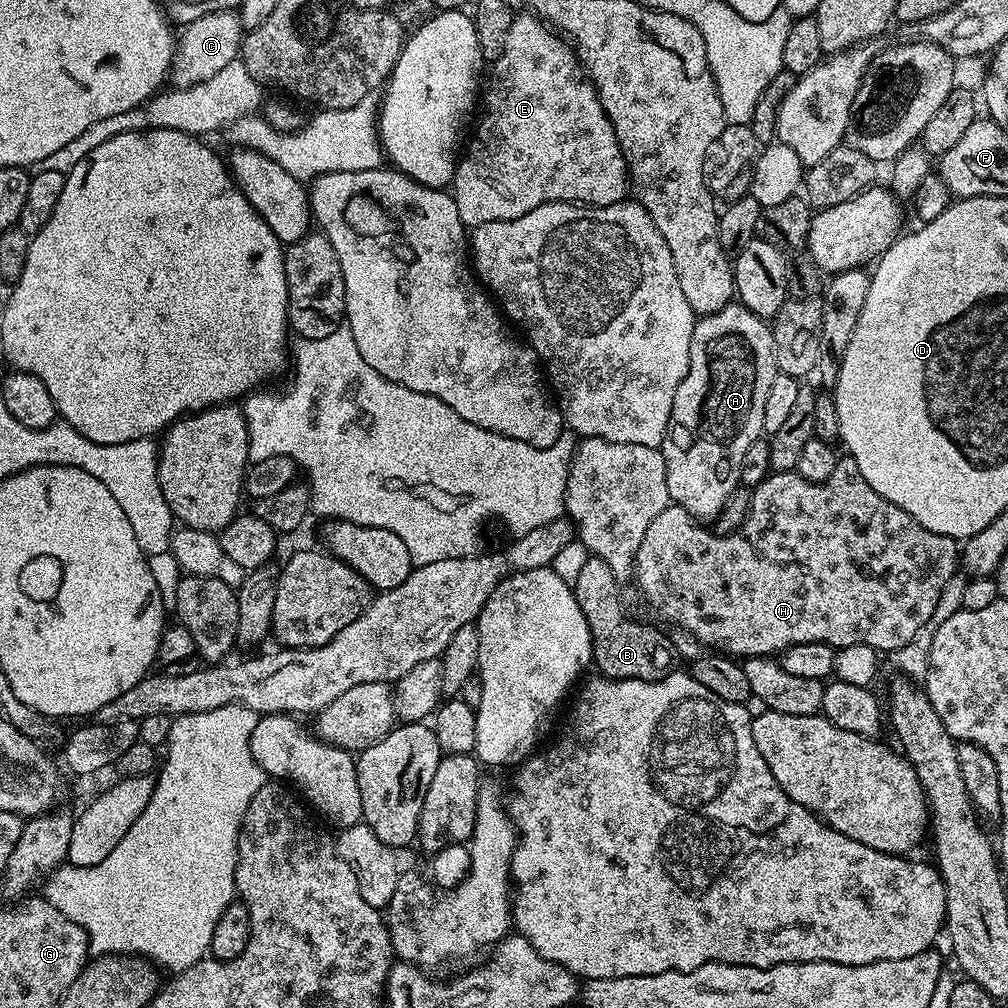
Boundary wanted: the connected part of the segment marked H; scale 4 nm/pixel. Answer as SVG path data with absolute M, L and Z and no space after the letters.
M841 455L834 466L834 474L830 474L830 478L826 478L821 484L804 480L795 470L772 472L761 484L756 485L754 492L755 495L764 496L764 500L753 499L749 503L746 518L737 532L721 534L711 527L705 526L701 521L695 520L682 506L669 503L668 508L662 510L662 514L658 514L658 518L654 518L654 522L650 522L650 527L646 529L646 534L642 538L642 546L638 546L634 584L640 587L645 602L662 619L677 624L681 633L692 636L700 641L701 645L708 647L709 644L712 647L709 649L719 650L733 658L751 658L753 656L768 658L773 654L783 653L785 648L813 640L829 644L835 649L865 644L875 648L877 653L889 654L900 646L906 646L914 638L914 634L929 621L938 603L938 598L941 597L943 587L957 575L957 541L946 534L934 534L930 530L926 530L926 526L922 526L914 518L910 518L910 514L906 514L906 510L902 510L898 506L894 506L894 502L882 498L882 494L875 492L866 482L866 478L862 478L862 470L858 470L858 462L854 462L854 458L850 455Z

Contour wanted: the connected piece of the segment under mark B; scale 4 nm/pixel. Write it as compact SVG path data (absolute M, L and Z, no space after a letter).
M589 555L588 561L582 565L582 571L572 583L572 593L582 610L582 618L586 618L586 626L590 626L590 638L592 639L592 664L595 671L610 680L660 680L668 676L677 667L678 653L671 639L667 640L656 628L648 624L639 624L631 620L620 606L620 600L616 597L618 581L614 578L614 570L602 562L602 558Z

